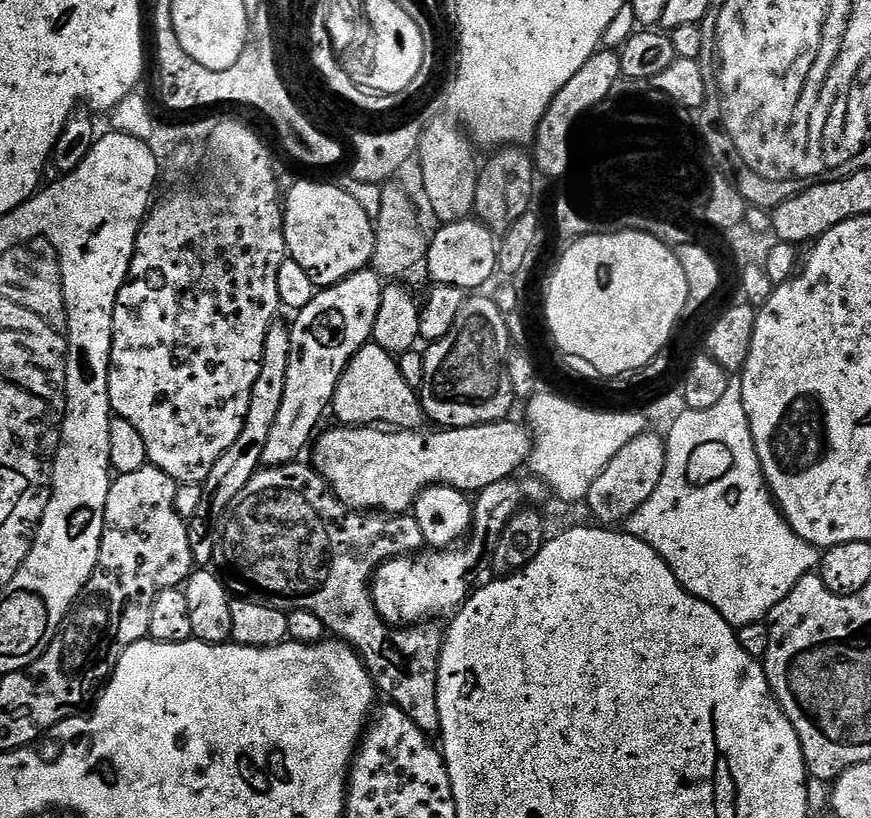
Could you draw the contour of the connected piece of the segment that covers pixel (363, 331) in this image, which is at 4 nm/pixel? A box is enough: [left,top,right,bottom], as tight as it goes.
[260,272,385,468]

